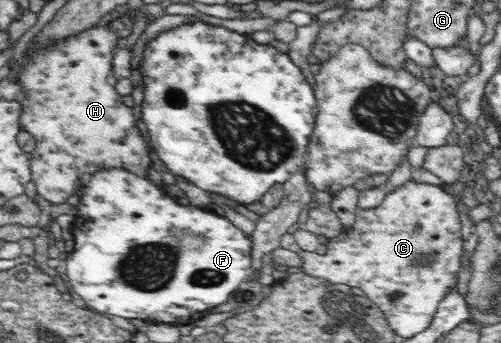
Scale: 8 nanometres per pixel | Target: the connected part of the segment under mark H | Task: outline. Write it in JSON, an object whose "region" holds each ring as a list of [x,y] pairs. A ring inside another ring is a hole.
{"region":[[[92,26],[80,35],[62,39],[54,45],[46,45],[36,55],[30,56],[21,67],[17,84],[26,91],[21,103],[21,130],[35,137],[36,147],[31,154],[31,181],[36,184],[37,193],[52,204],[73,201],[78,189],[76,179],[84,173],[118,167],[136,173],[148,175],[152,159],[148,159],[149,146],[144,135],[136,126],[132,109],[122,103],[122,96],[116,91],[117,81],[112,70],[113,52],[119,37],[107,26]]]}

